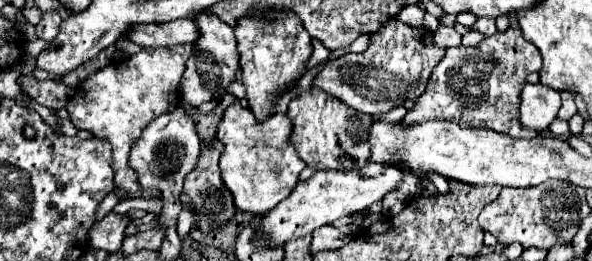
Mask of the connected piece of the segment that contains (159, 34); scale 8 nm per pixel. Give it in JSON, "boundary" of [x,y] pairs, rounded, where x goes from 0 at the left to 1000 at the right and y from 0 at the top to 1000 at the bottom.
{"boundary":[[[297,73],[291,88],[270,96],[236,96],[223,126],[216,126],[216,149],[240,180],[291,180],[304,165],[331,165],[334,142],[338,111],[328,73]]]}

